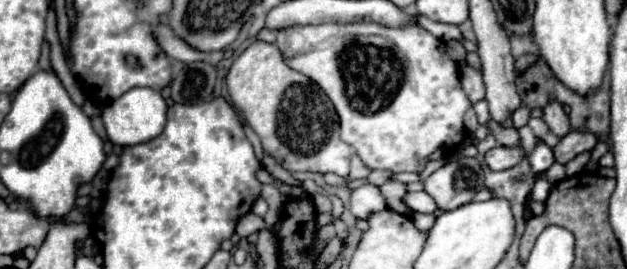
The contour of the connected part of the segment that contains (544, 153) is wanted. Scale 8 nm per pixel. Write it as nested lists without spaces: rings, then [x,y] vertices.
[[[538,143],[536,149],[528,155],[528,161],[530,161],[532,171],[534,171],[536,175],[542,175],[542,173],[546,173],[546,171],[552,167],[552,163],[554,163],[556,159],[554,159],[554,151],[552,151],[546,143]]]

